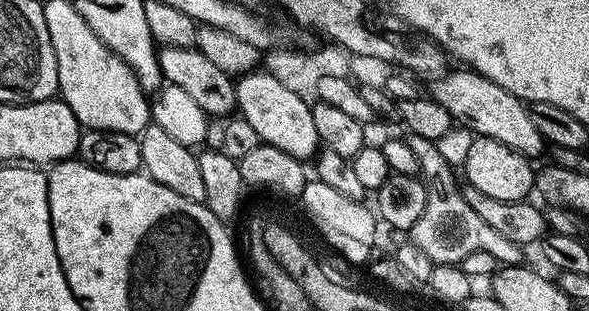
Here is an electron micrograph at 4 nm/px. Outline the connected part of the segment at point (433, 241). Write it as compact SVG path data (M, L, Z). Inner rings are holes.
M408 133L405 141L409 148L413 148L413 156L419 161L421 181L427 188L425 200L425 212L421 212L417 224L409 231L409 240L429 260L433 260L437 266L457 266L473 252L490 252L499 263L505 266L518 266L524 261L524 251L513 240L501 236L501 232L495 231L490 224L485 224L463 196L460 183L451 179L451 166L447 158L438 150L439 146L434 141L422 136Z

